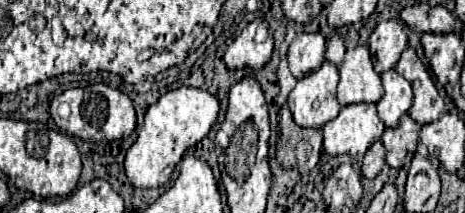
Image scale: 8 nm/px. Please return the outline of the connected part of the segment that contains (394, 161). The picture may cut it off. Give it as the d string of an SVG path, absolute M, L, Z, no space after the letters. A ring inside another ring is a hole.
M405 114L399 122L397 128L387 128L383 132L383 146L387 148L387 166L389 168L403 168L405 164L411 162L411 158L417 152L417 142L419 142L419 130L421 126L411 120L409 114Z

